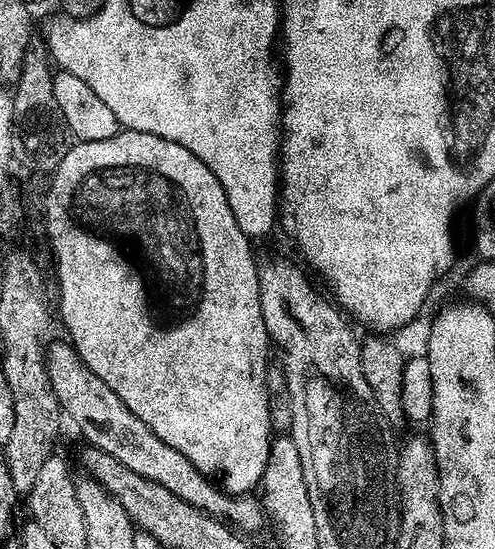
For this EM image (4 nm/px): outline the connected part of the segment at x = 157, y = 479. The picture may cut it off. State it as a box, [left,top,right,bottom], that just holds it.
[45,340,265,530]

